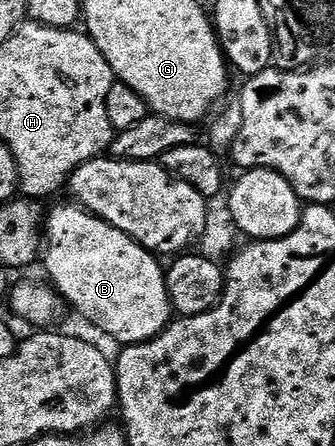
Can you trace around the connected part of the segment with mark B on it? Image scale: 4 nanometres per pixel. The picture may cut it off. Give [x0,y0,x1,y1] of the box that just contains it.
[43,203,175,346]

